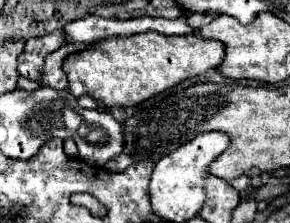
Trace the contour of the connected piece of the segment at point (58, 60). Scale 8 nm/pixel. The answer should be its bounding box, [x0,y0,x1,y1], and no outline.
[42,44,90,90]

